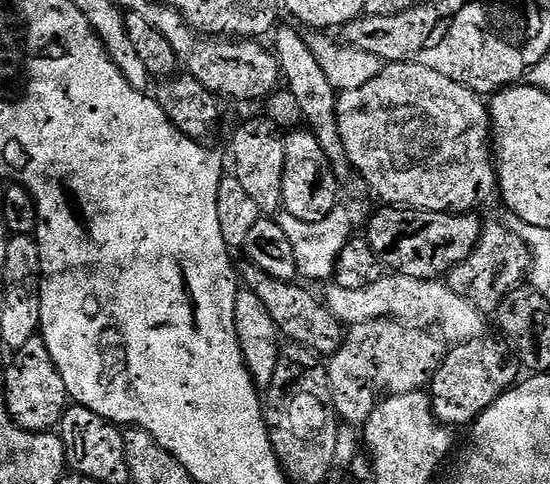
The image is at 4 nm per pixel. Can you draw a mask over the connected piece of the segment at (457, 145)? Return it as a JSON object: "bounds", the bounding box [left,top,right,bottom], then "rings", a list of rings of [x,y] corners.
{"bounds":[338,64,496,214],"rings":[[[386,64],[372,82],[360,86],[360,90],[348,90],[338,97],[338,125],[342,139],[342,152],[350,159],[350,164],[366,179],[366,184],[376,195],[390,206],[415,208],[425,212],[452,212],[470,214],[478,208],[490,195],[496,192],[496,164],[492,159],[492,129],[490,126],[490,109],[487,101],[479,93],[473,92],[460,82],[452,82],[452,78],[444,78],[437,70],[428,70],[428,66],[415,64]]]}

